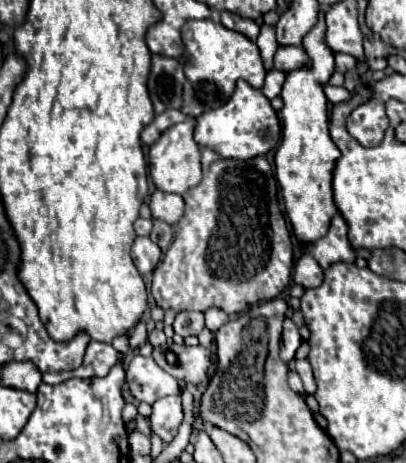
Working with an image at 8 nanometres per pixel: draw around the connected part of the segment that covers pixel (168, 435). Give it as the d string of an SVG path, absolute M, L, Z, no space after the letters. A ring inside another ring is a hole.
M164 396L152 404L150 426L166 444L176 436L182 420L184 414L182 414L180 396Z

